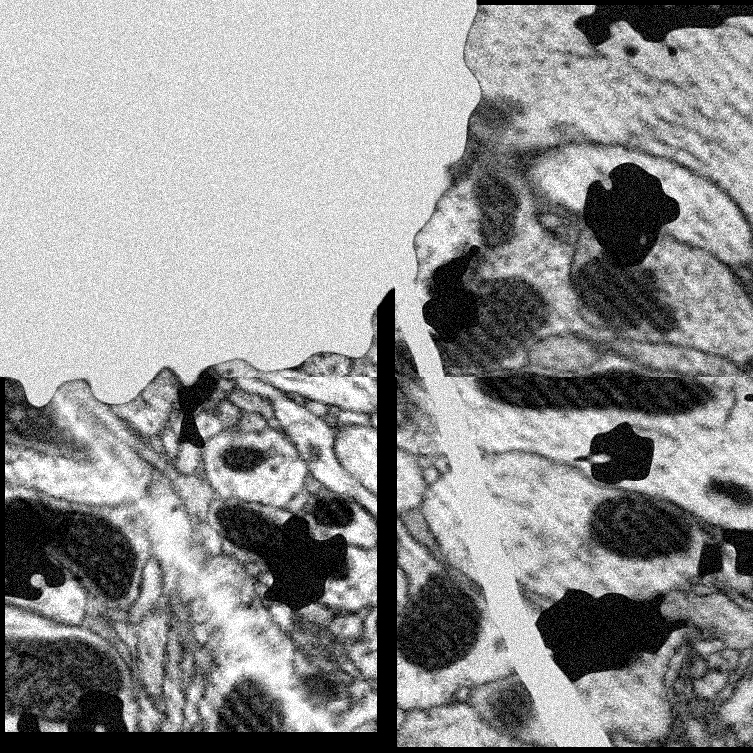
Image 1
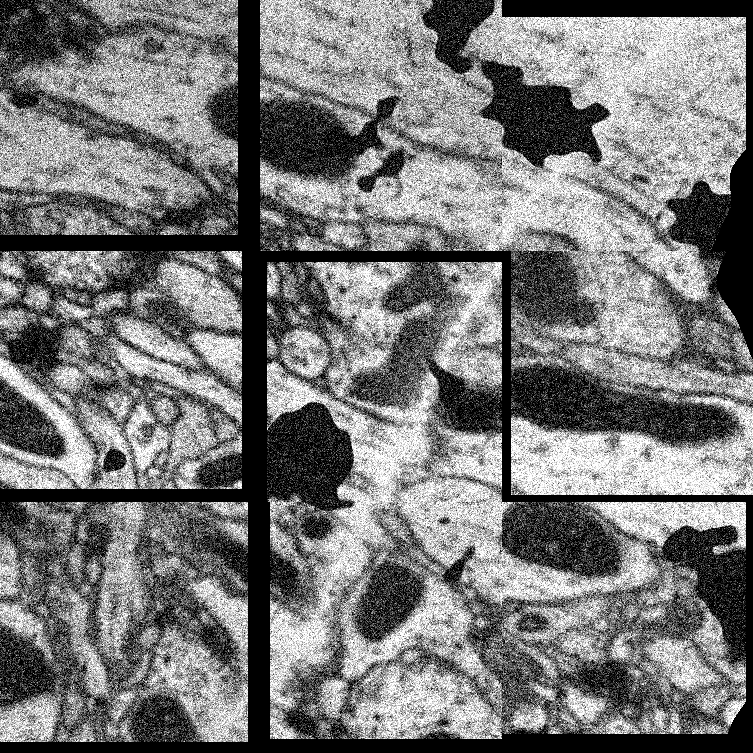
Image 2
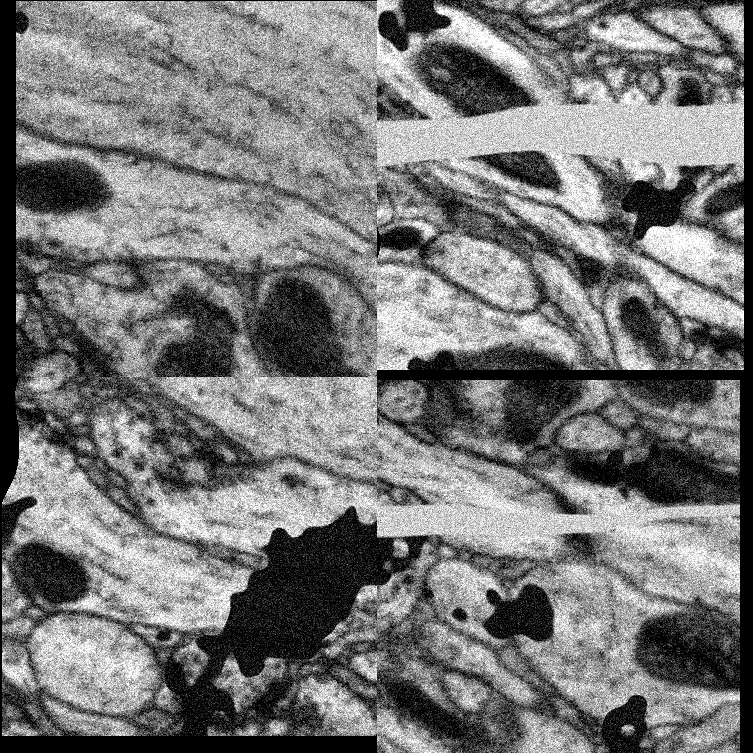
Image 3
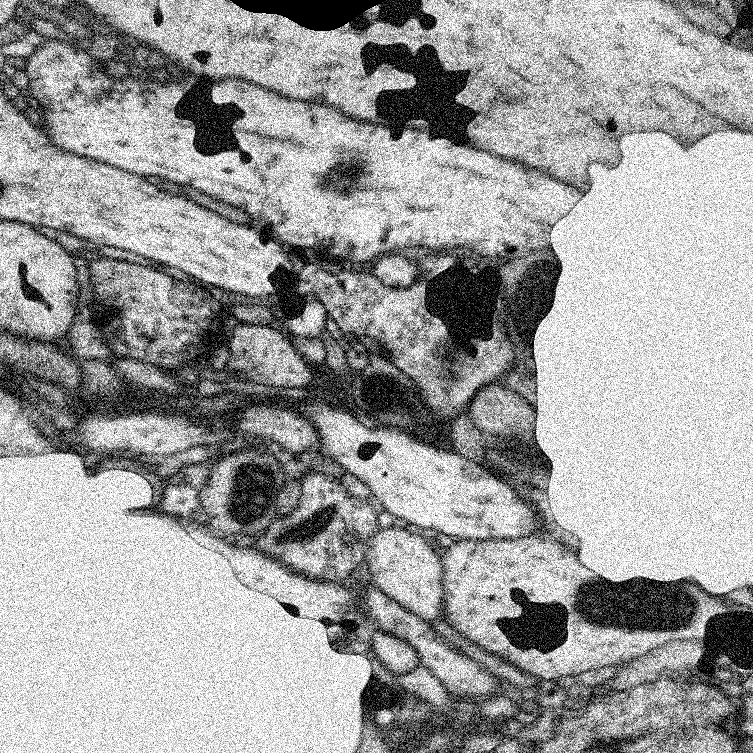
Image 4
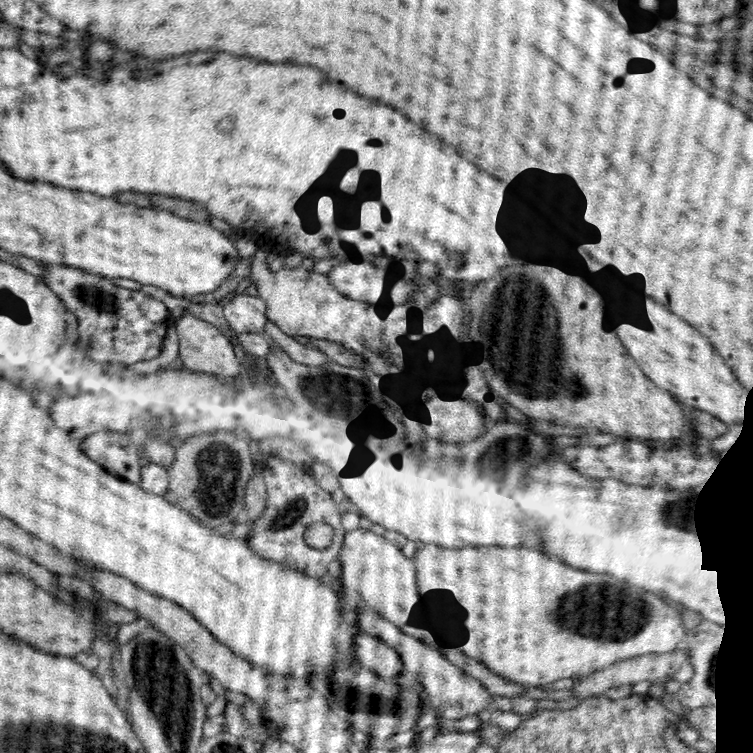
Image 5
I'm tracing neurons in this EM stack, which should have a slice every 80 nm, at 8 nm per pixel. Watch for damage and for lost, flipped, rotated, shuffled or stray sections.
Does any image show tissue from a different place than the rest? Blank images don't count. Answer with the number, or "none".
none

